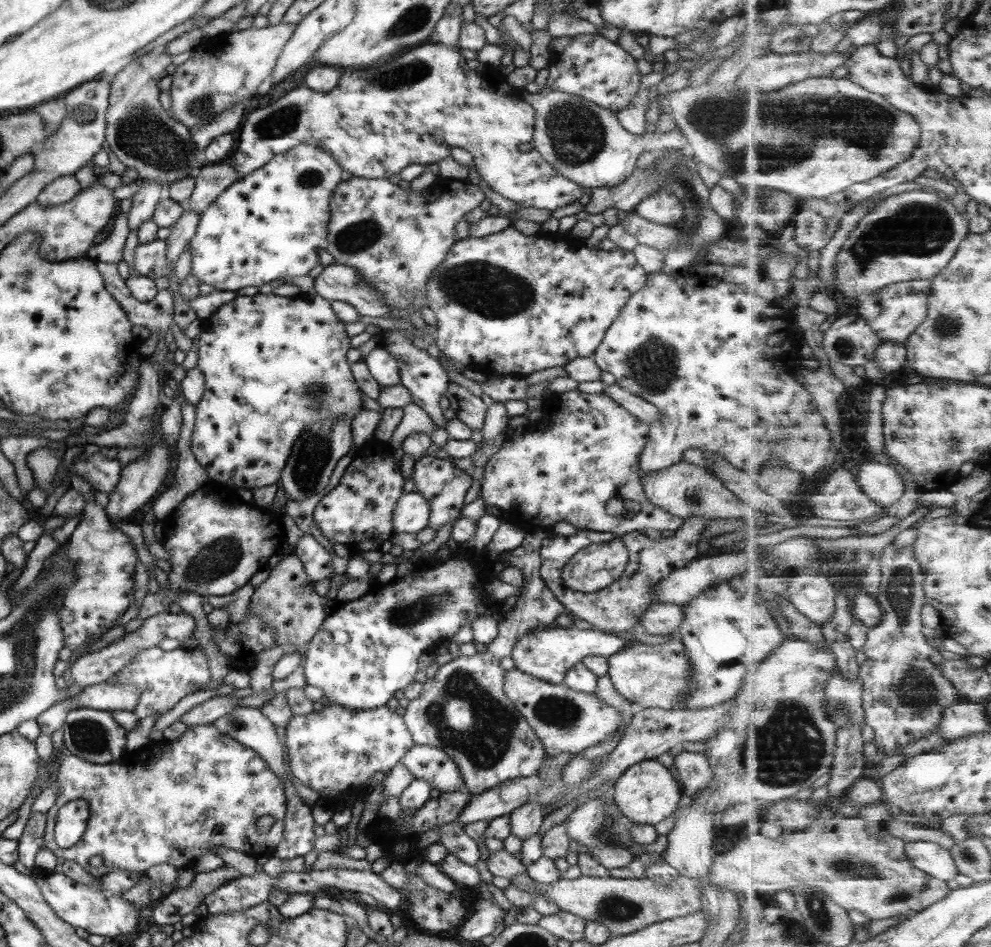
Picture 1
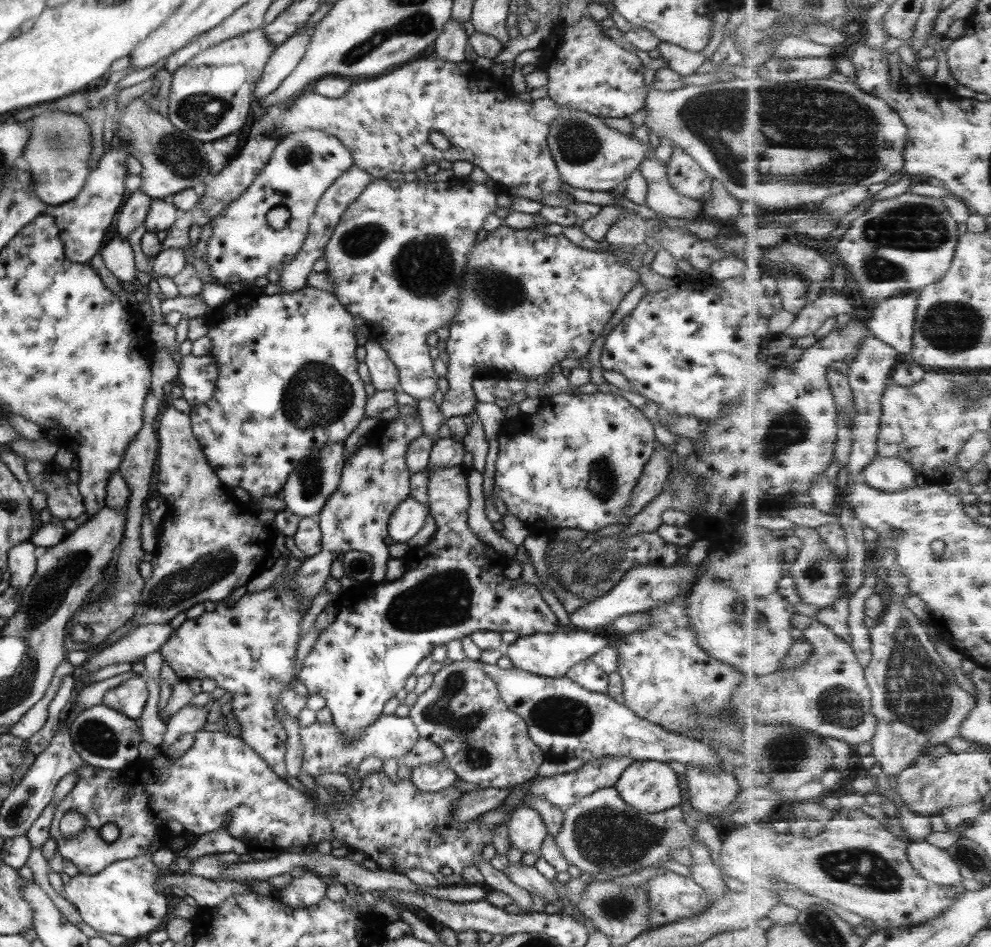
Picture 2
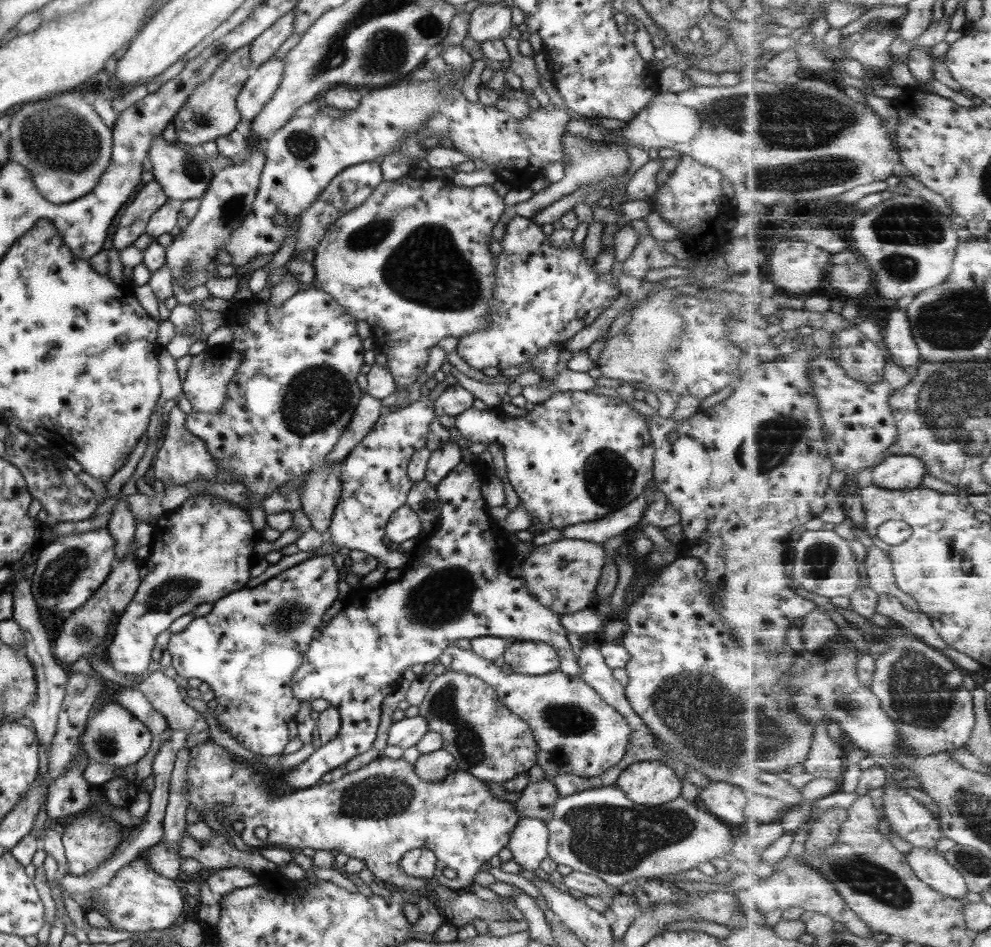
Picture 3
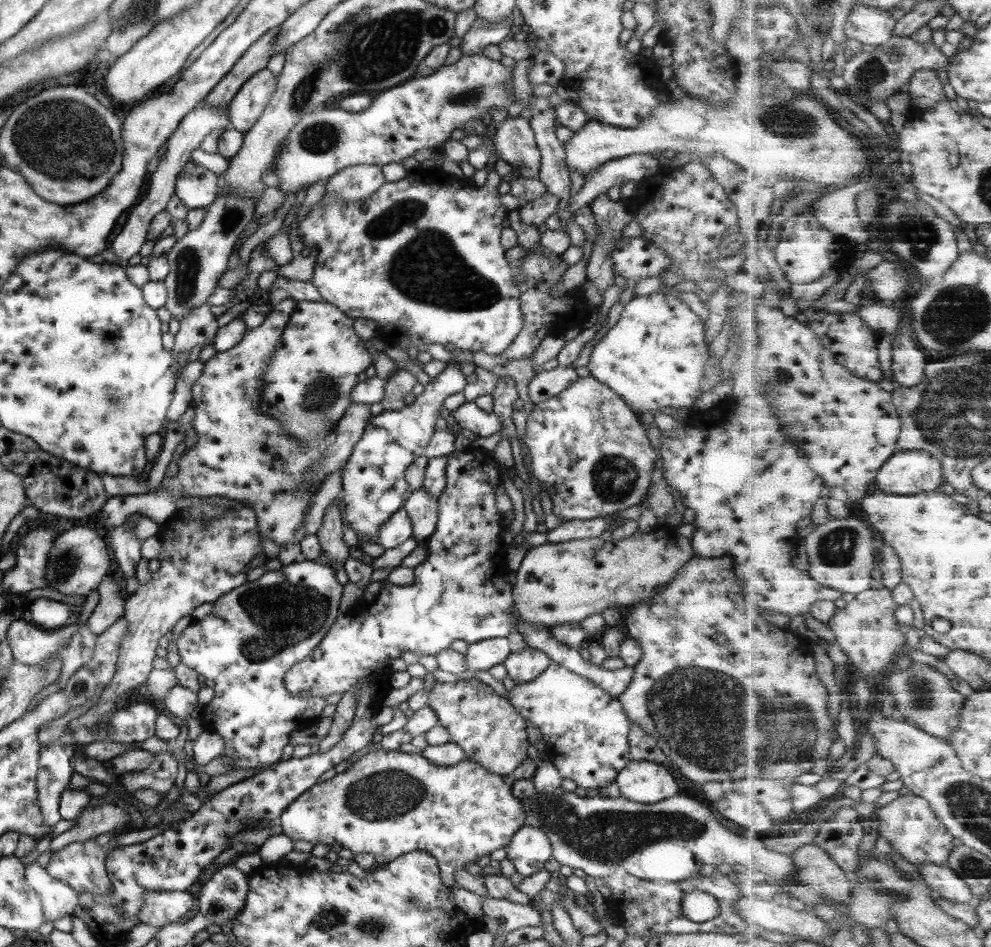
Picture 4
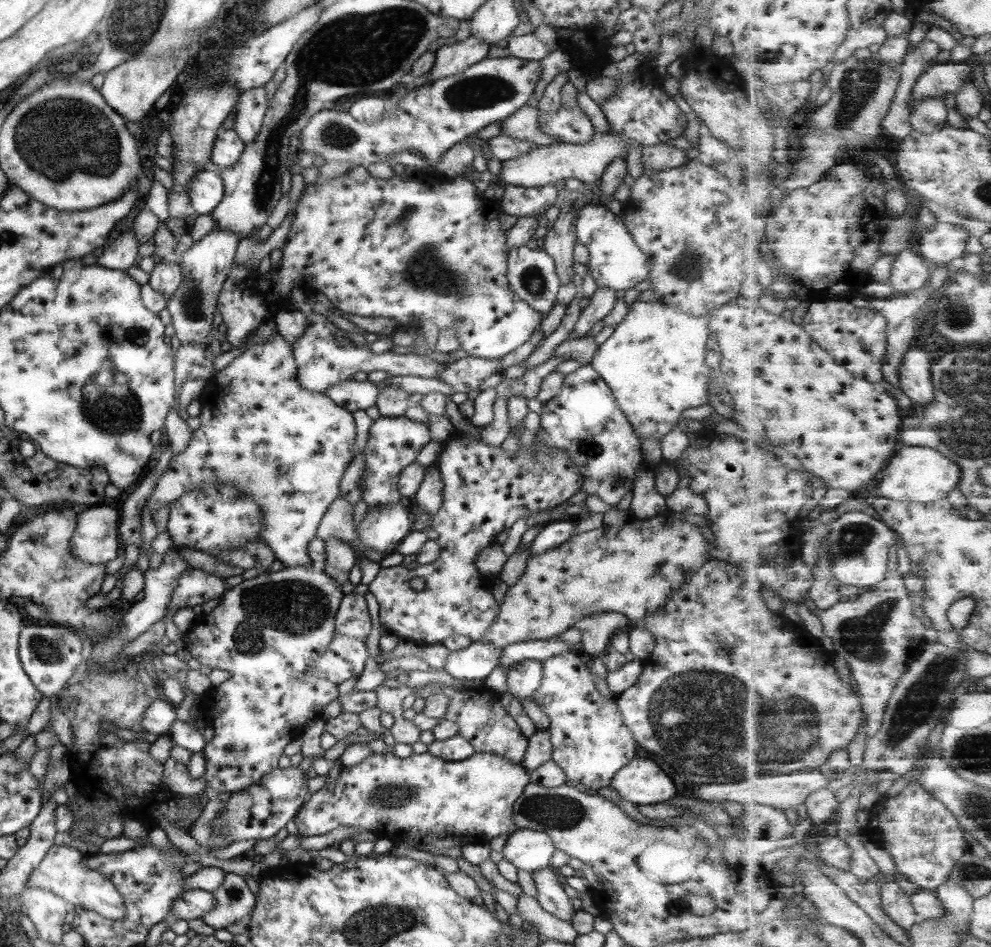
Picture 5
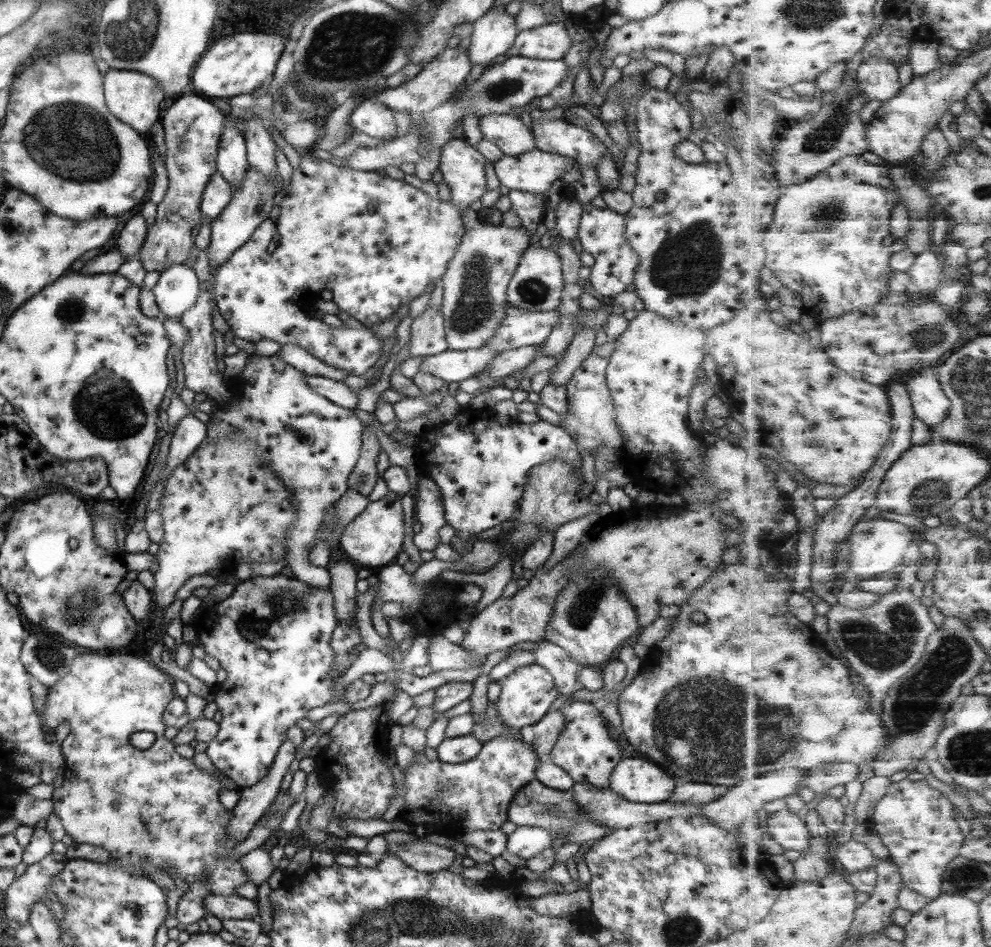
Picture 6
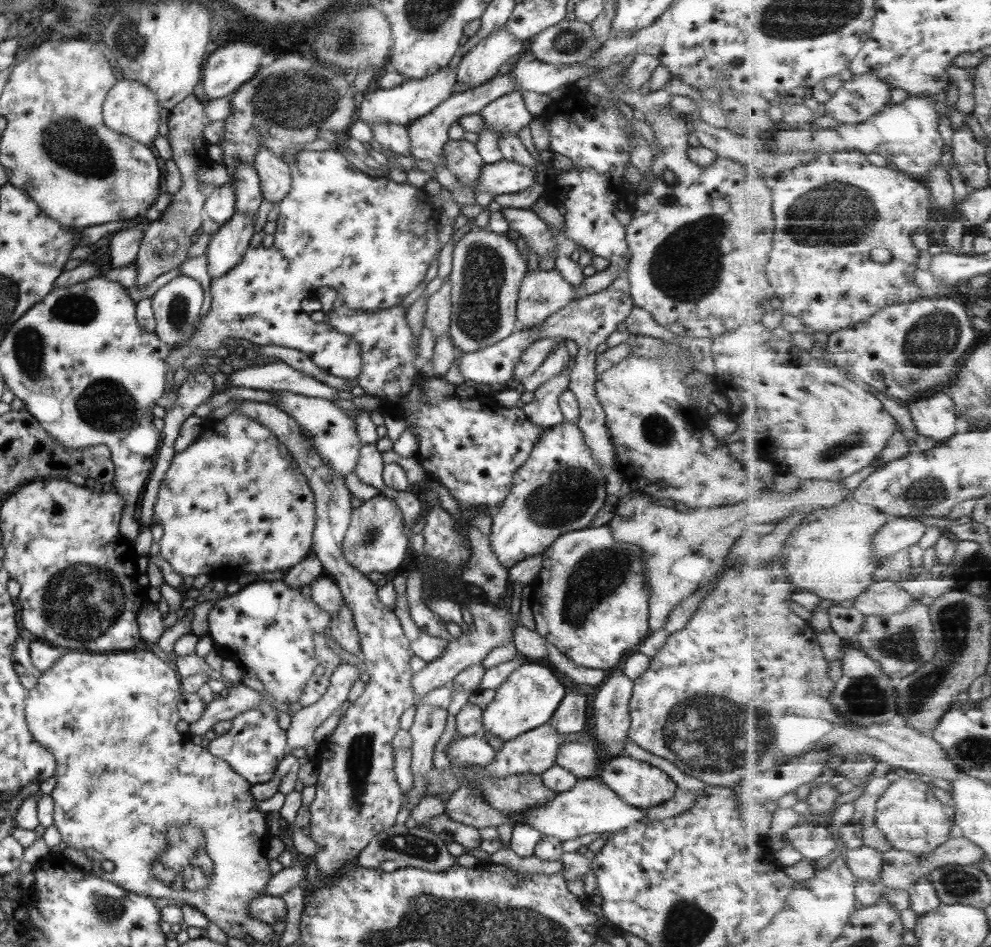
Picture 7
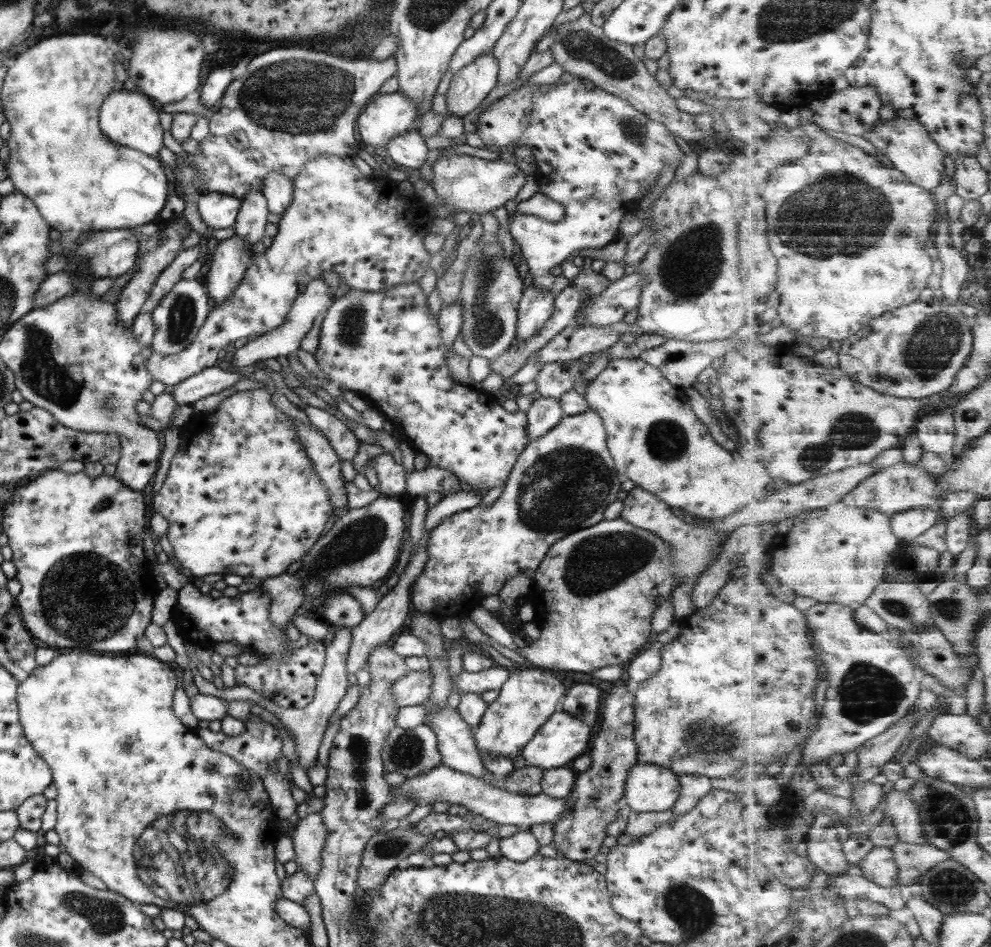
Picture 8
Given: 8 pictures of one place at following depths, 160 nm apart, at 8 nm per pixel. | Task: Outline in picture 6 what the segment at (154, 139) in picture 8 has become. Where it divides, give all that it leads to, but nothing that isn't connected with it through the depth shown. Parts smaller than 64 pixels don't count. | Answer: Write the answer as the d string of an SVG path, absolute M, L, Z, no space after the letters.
M109 69L103 77L102 87L104 104L109 114L139 134L148 133L159 119L159 104L165 96L161 85L150 76L132 70Z

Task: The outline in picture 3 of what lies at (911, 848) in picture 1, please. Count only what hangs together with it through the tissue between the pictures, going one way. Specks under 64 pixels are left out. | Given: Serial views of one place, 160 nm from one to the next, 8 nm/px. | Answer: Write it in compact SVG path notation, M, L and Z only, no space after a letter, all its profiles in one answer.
M915 848L908 852L908 863L931 888L953 898L965 899L970 890L965 877L937 849Z

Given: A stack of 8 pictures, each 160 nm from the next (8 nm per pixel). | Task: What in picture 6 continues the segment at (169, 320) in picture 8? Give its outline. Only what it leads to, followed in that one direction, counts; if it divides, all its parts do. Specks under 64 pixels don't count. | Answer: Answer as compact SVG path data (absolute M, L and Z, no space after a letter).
M184 263L162 270L152 287L160 318L178 321L180 314L196 301L198 288L199 283L193 269Z

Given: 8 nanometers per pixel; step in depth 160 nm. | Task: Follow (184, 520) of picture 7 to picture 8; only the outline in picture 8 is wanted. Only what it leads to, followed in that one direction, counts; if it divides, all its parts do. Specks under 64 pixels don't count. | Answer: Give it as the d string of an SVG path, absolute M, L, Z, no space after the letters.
M267 386L225 397L211 416L204 416L205 422L199 424L199 436L207 438L207 442L180 438L161 488L150 497L153 513L168 523L165 536L175 560L194 577L228 574L262 581L280 576L291 562L307 554L331 516L327 489L321 487L311 461L305 458L291 417L269 403L270 395L271 386Z

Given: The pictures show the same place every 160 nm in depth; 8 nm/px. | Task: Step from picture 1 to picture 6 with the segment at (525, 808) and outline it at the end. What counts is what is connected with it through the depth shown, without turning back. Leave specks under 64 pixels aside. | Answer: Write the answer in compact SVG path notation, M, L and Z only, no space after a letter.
M517 826L506 836L506 850L518 858L529 860L544 848L556 848L553 834L539 827Z

